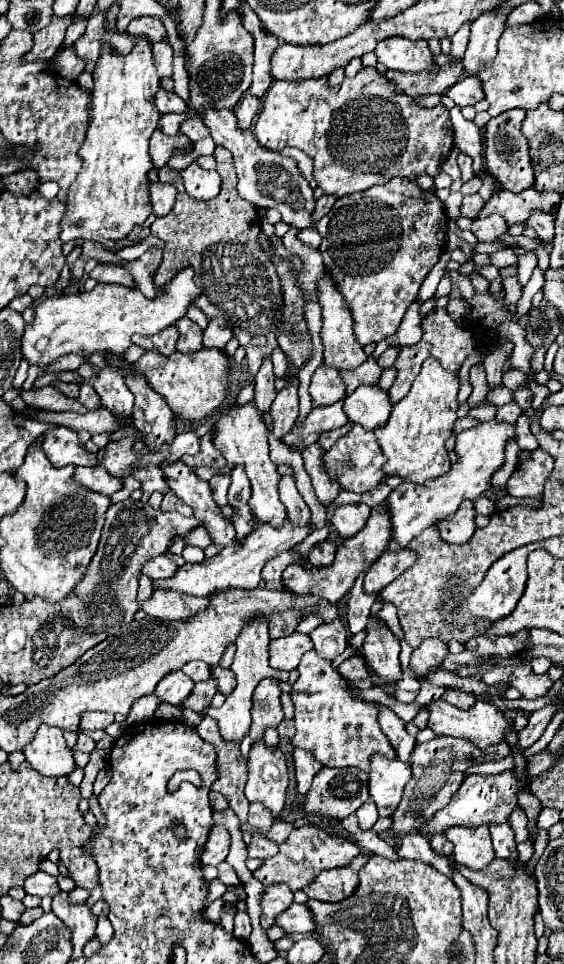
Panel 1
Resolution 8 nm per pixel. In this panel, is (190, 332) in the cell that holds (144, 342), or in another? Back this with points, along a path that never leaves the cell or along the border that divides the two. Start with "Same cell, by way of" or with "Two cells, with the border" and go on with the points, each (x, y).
Two cells, with the border (175, 325), (178, 328), (179, 333), (178, 340), (176, 341), (175, 352)

